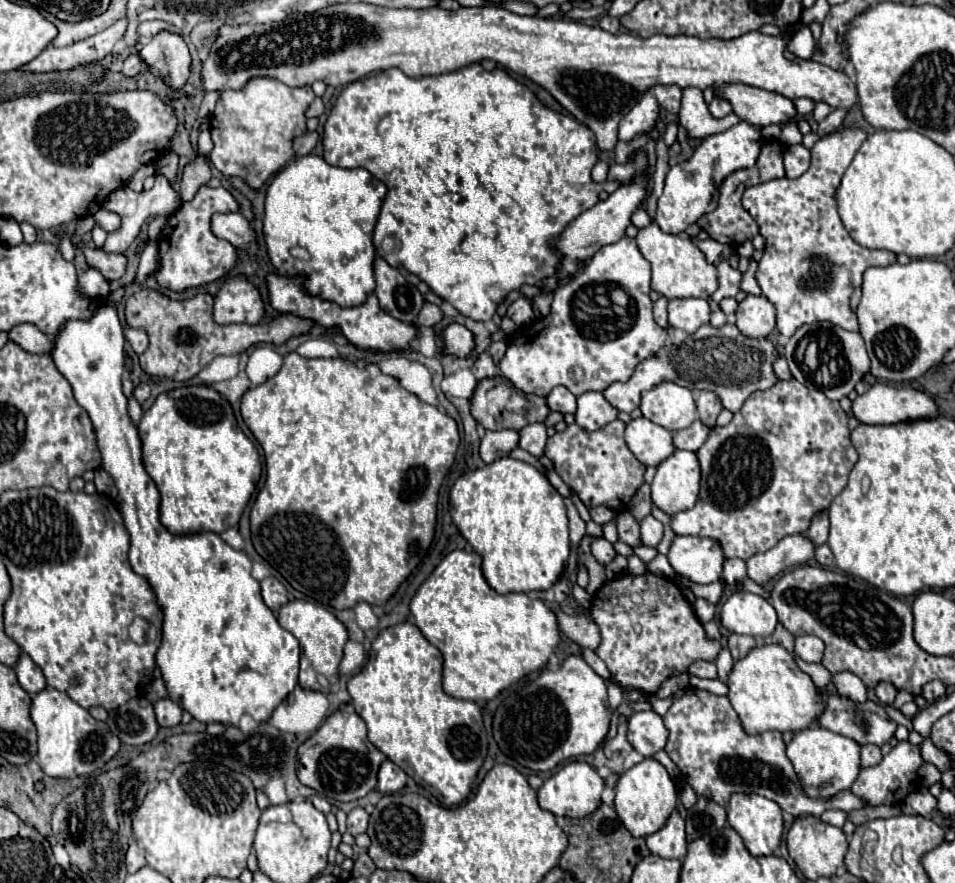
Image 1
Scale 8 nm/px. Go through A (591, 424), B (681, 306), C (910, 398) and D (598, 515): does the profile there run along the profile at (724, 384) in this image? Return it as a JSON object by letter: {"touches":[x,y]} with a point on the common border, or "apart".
{"A":{"touches":[609,402]},"B":{"touches":[698,328]},"C":"apart","D":"apart"}

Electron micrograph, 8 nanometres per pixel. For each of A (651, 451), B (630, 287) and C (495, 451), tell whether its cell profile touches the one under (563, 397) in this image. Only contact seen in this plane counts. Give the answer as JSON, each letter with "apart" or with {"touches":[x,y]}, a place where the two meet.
{"A":"apart","B":{"touches":[565,388]},"C":"apart"}

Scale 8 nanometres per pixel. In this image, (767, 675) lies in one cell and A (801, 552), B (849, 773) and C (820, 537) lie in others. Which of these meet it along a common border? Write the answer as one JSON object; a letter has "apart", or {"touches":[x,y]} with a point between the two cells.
{"A":"apart","B":{"touches":[804,728]},"C":"apart"}

